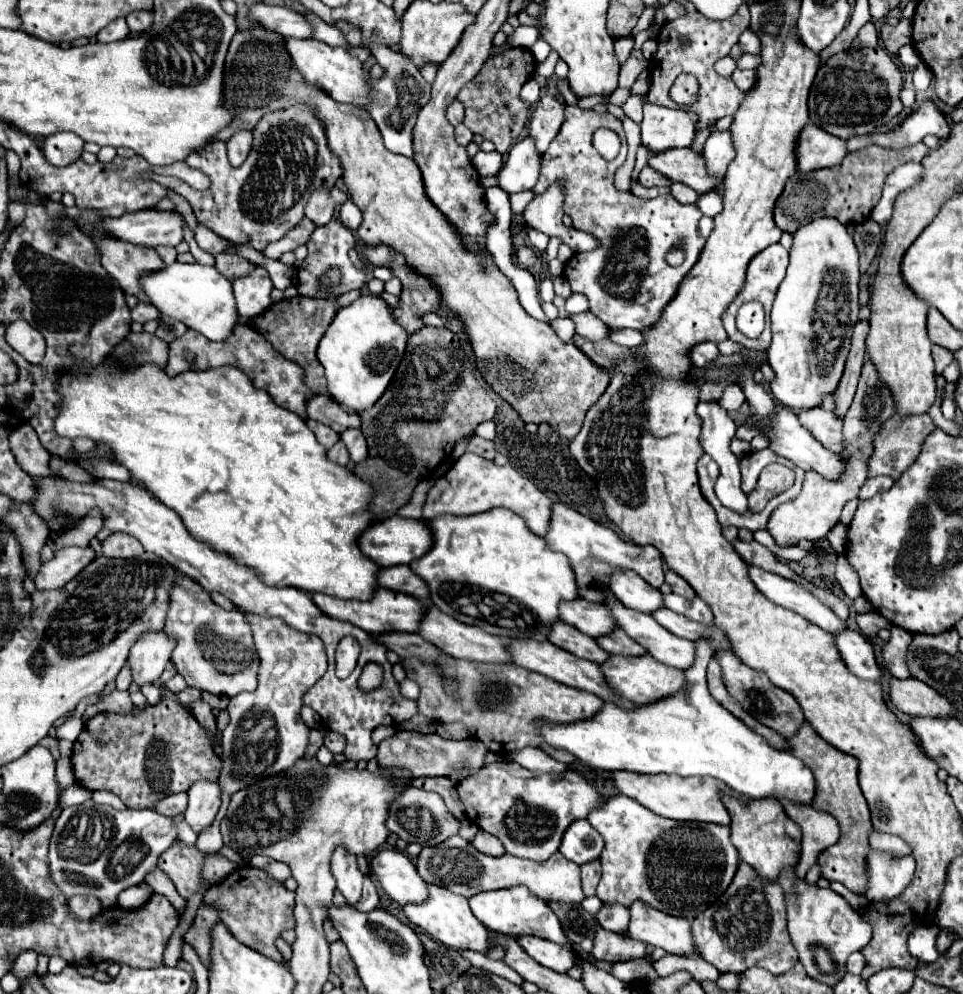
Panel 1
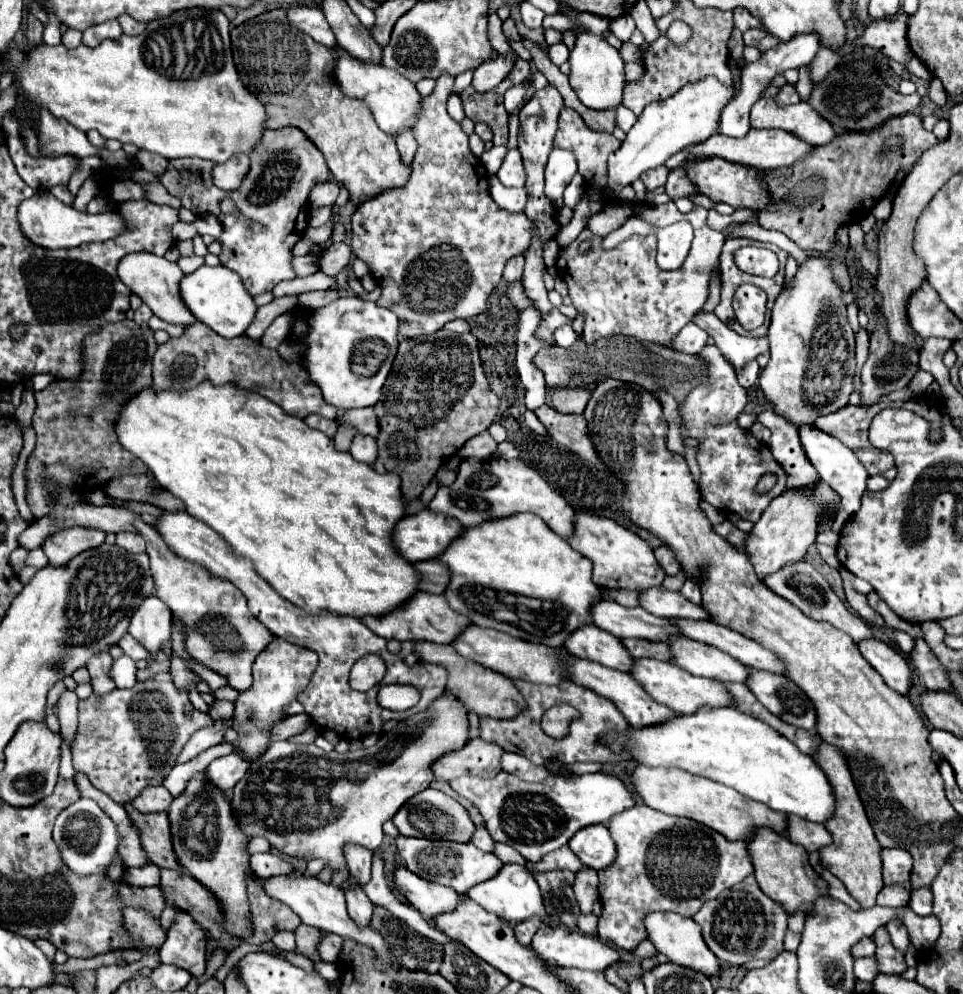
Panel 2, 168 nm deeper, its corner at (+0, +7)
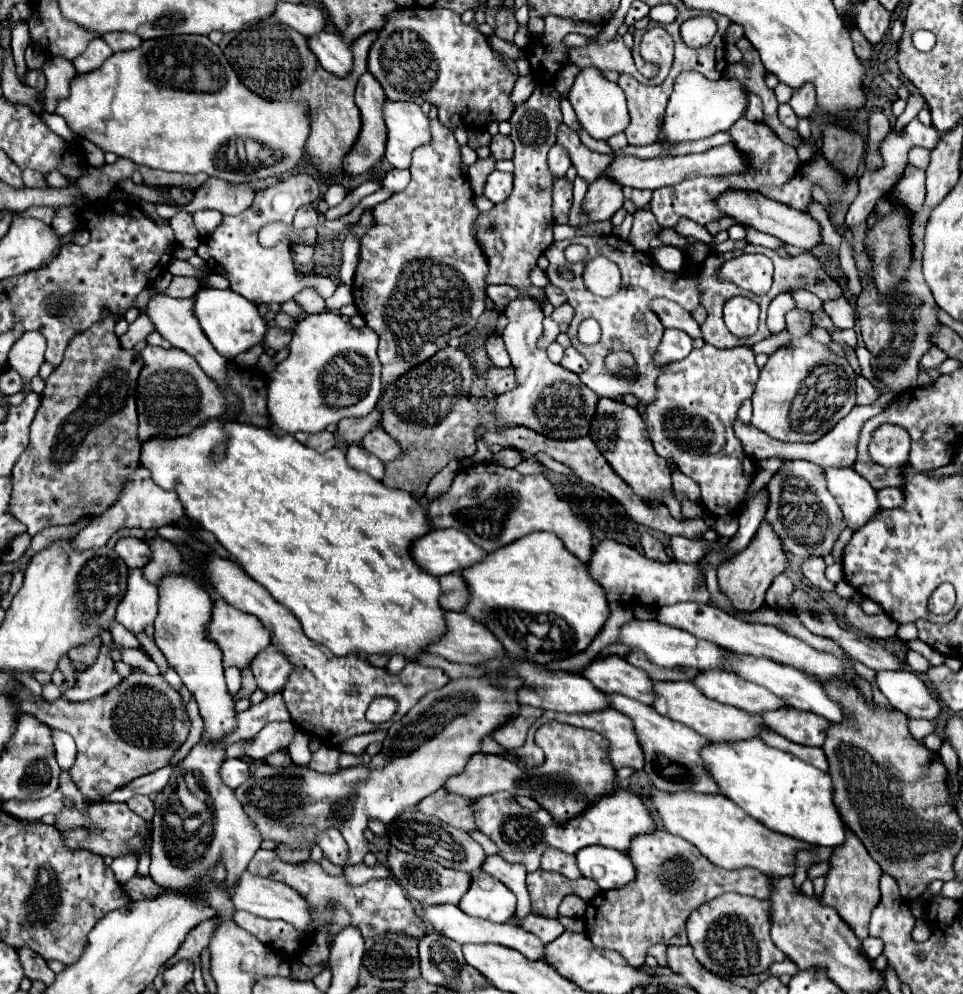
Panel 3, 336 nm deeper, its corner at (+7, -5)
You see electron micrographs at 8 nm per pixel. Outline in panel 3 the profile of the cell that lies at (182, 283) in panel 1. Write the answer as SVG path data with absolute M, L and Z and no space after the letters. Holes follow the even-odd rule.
M202 288L196 292L196 318L212 346L226 358L234 360L238 354L248 352L252 346L264 342L266 334L266 320L260 316L258 306L246 300L244 296L236 294L234 290L216 290L216 288Z

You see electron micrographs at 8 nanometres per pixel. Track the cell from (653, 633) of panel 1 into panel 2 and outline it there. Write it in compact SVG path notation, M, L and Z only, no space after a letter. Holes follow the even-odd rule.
M669 636L667 644L669 644L669 650L673 652L671 662L695 676L713 678L717 682L747 680L747 668L741 662L737 662L735 658L727 656L725 652L709 644L695 642L687 636Z

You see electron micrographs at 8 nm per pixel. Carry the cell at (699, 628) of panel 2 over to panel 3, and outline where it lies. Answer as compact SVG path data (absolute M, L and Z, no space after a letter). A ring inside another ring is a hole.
M728 652L730 654L730 664L732 668L748 682L754 682L754 684L760 684L764 688L768 688L770 692L774 692L776 696L788 700L794 708L798 710L806 710L806 712L814 712L834 724L846 720L846 712L844 708L834 702L832 698L828 698L824 686L818 682L818 680L812 680L810 676L794 670L794 668L788 668L788 666L780 666L780 664L774 664L766 658L754 658L754 656L744 656L744 654L736 654L736 652Z

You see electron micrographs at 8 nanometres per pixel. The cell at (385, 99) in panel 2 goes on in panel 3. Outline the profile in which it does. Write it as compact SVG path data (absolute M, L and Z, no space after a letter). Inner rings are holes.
M386 100L384 104L384 118L388 126L386 160L394 168L410 168L412 152L430 142L430 120L420 106L392 100Z

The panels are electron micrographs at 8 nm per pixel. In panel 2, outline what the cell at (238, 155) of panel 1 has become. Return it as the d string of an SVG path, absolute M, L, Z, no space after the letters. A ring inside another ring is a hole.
M237 154L237 156L231 156L229 162L225 164L217 164L213 168L213 182L225 190L225 192L231 192L231 190L237 190L241 180L245 178L249 170L249 158L247 154Z

